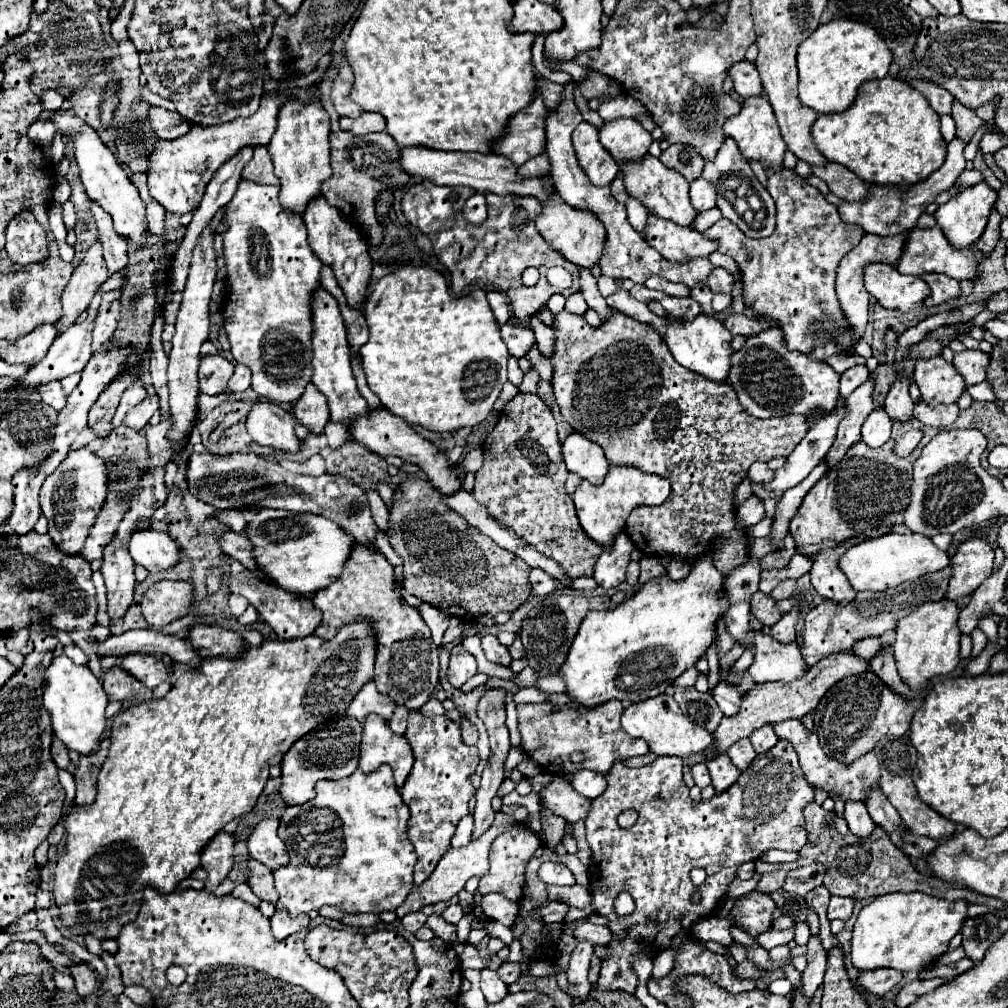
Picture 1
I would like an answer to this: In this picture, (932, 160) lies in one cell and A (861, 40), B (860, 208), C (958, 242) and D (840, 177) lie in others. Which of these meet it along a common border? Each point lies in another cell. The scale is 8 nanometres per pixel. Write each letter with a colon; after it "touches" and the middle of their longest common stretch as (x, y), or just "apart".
A: touches (855, 96)
B: touches (918, 181)
C: apart
D: touches (850, 170)

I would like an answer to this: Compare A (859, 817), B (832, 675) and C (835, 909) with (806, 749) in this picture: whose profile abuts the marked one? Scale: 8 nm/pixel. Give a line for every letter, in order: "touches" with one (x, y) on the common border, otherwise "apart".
A: touches (855, 799)
B: touches (787, 720)
C: apart

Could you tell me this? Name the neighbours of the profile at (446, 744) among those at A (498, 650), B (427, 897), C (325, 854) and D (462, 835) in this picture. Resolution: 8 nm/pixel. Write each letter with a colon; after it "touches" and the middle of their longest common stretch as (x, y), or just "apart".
A: apart
B: touches (435, 867)
C: touches (408, 837)
D: touches (455, 828)

